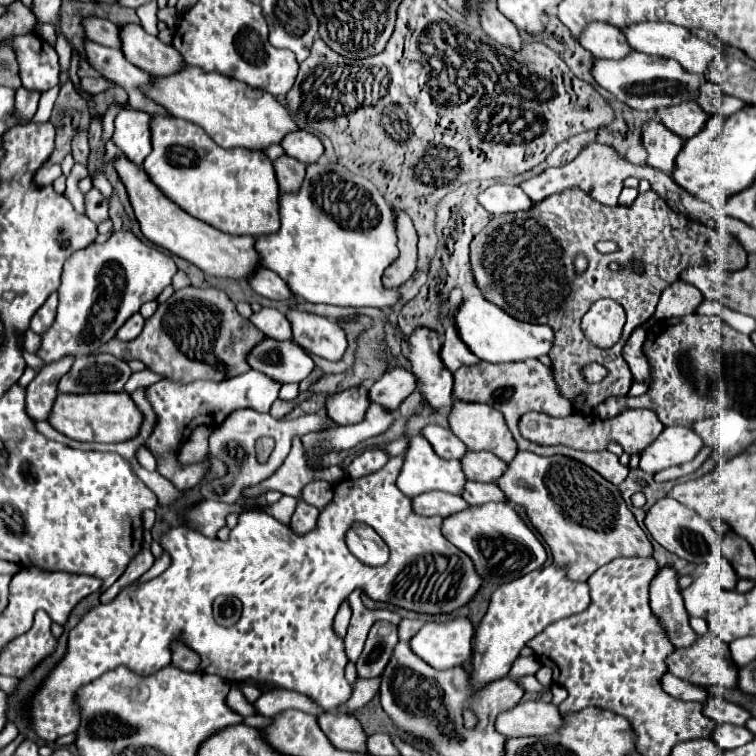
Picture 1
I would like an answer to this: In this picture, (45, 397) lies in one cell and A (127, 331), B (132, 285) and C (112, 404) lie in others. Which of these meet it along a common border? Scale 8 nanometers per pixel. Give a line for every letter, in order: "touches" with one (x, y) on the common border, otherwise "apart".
A: apart
B: touches (60, 358)
C: touches (52, 406)

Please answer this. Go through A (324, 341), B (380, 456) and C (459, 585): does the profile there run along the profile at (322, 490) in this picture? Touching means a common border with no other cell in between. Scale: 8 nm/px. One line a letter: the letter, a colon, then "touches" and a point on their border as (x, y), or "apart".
A: apart
B: apart
C: touches (328, 501)

